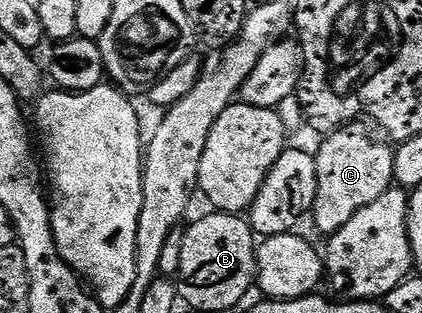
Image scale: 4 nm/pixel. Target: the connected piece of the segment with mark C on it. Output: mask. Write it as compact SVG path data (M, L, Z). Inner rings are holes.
M353 122L331 133L320 152L315 153L318 190L310 220L316 223L318 231L325 234L342 230L342 226L346 226L346 222L350 222L350 218L362 210L362 206L370 206L370 202L382 198L382 194L393 187L393 145L383 139L375 140L362 125L363 123Z

